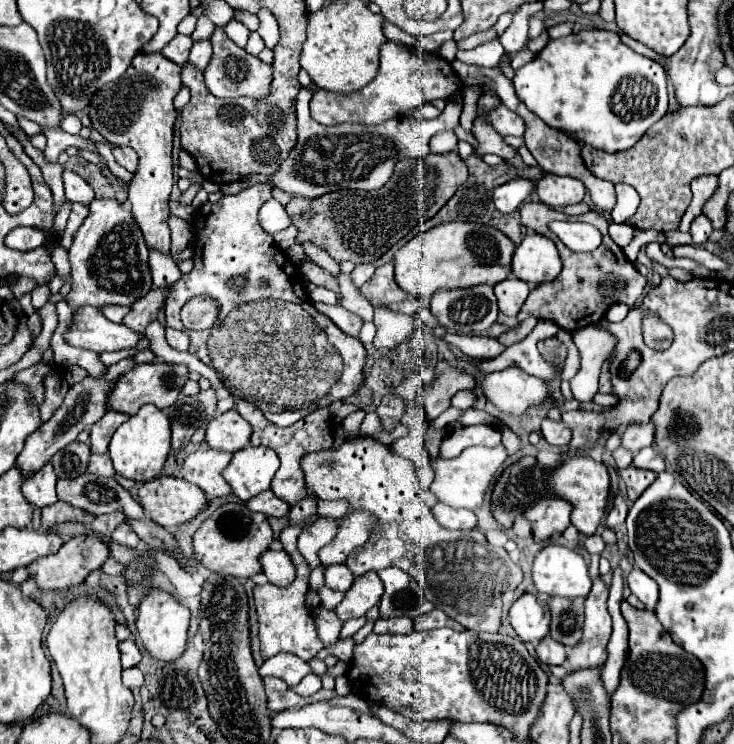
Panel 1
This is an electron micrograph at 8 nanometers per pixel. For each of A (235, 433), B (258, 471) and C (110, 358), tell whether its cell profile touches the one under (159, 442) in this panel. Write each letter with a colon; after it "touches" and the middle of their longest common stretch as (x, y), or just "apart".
A: apart
B: apart
C: apart

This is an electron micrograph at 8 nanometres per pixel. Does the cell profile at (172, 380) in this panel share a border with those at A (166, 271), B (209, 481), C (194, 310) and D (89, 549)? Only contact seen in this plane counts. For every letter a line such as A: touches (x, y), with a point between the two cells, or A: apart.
A: apart
B: apart
C: apart
D: apart

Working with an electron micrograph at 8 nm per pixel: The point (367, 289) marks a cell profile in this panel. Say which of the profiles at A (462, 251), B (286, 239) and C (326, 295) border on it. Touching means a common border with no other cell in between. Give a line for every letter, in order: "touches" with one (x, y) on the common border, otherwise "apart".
A: touches (396, 282)
B: apart
C: apart

